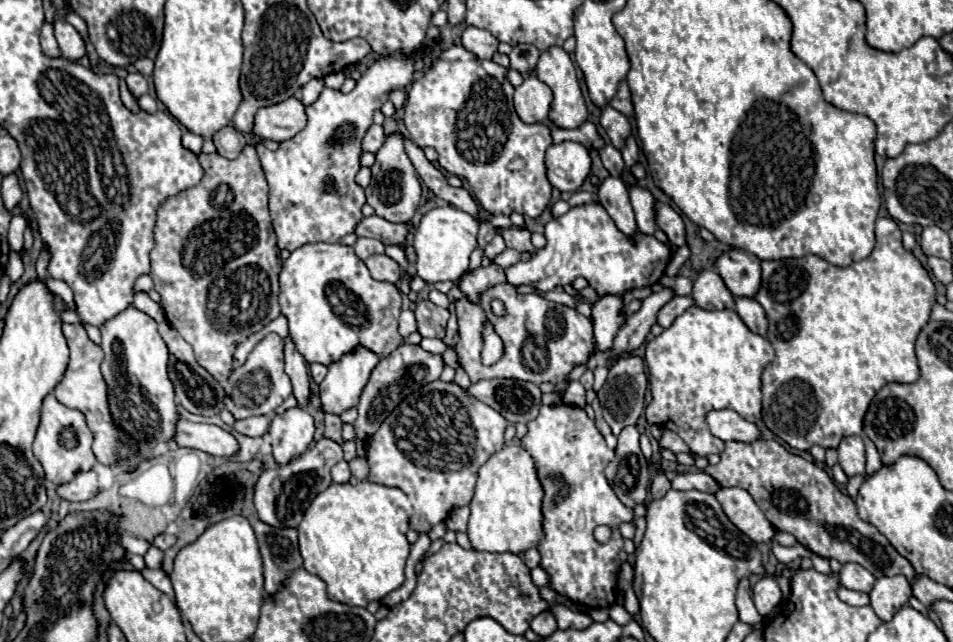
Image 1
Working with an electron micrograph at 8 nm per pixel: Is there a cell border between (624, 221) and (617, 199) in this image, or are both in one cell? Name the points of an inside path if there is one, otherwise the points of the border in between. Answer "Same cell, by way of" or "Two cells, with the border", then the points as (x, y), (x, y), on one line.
Same cell, by way of (625, 210)

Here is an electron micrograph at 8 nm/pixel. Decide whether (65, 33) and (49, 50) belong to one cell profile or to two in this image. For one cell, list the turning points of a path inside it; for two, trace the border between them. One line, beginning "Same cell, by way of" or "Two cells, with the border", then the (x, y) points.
Two cells, with the border (53, 23), (54, 35), (56, 36), (56, 41), (60, 46), (61, 56)

